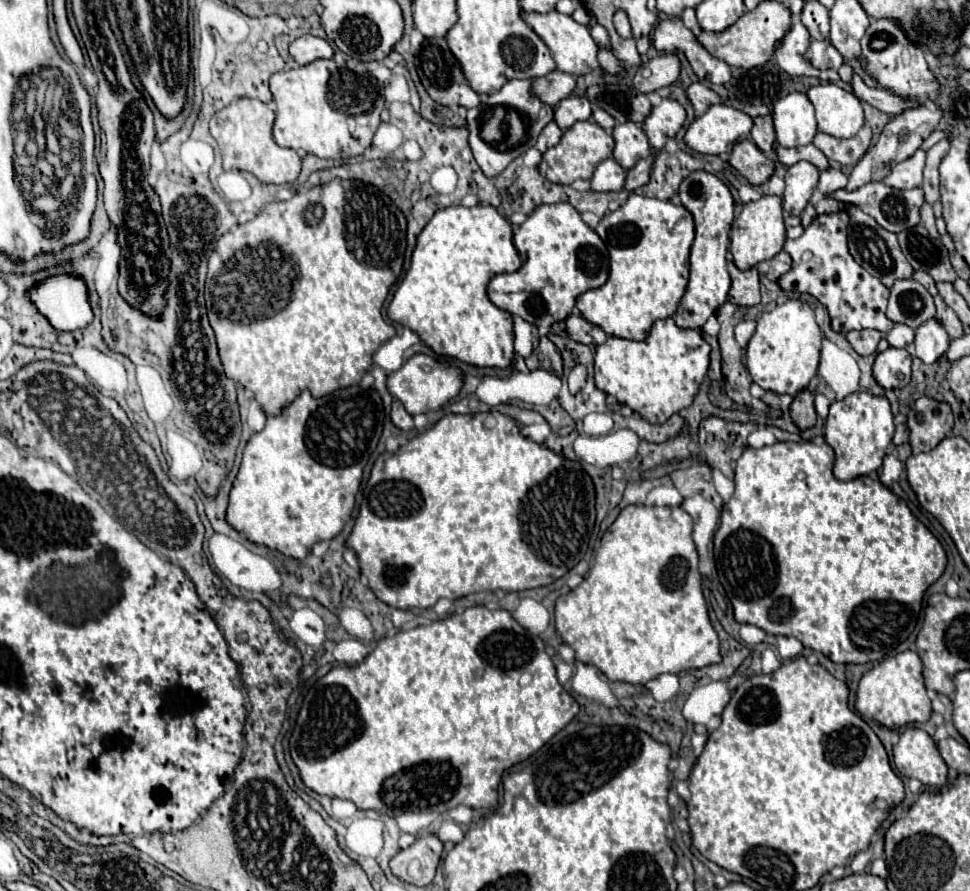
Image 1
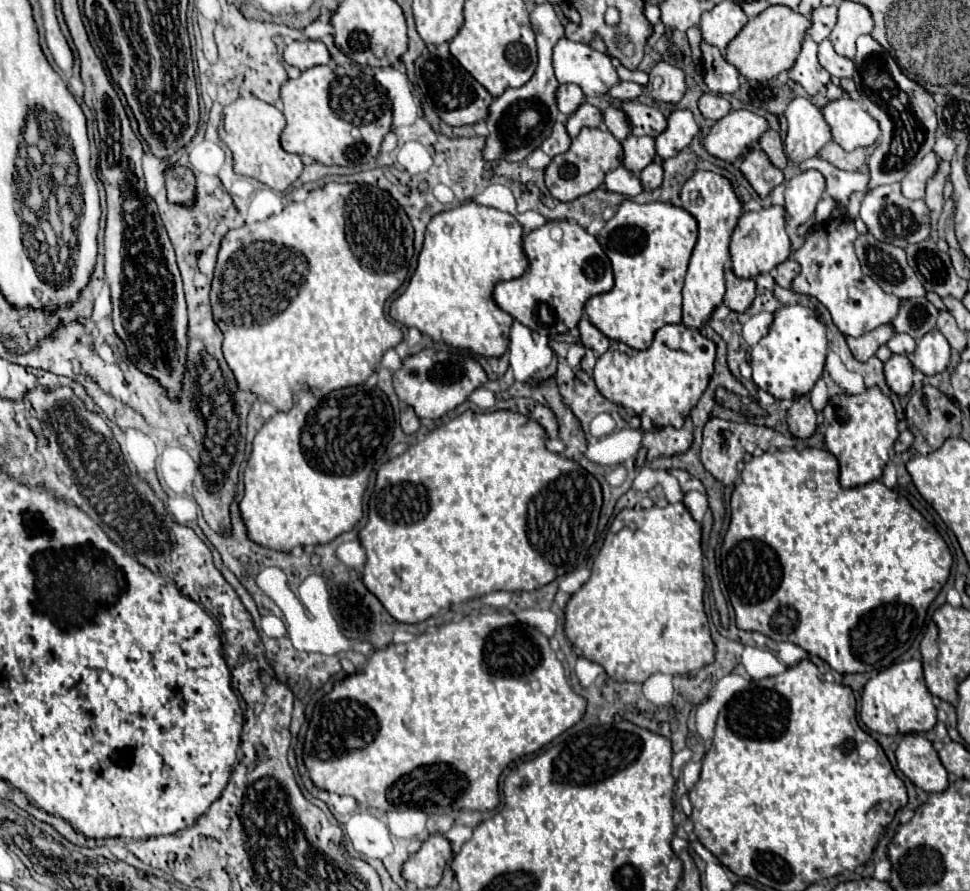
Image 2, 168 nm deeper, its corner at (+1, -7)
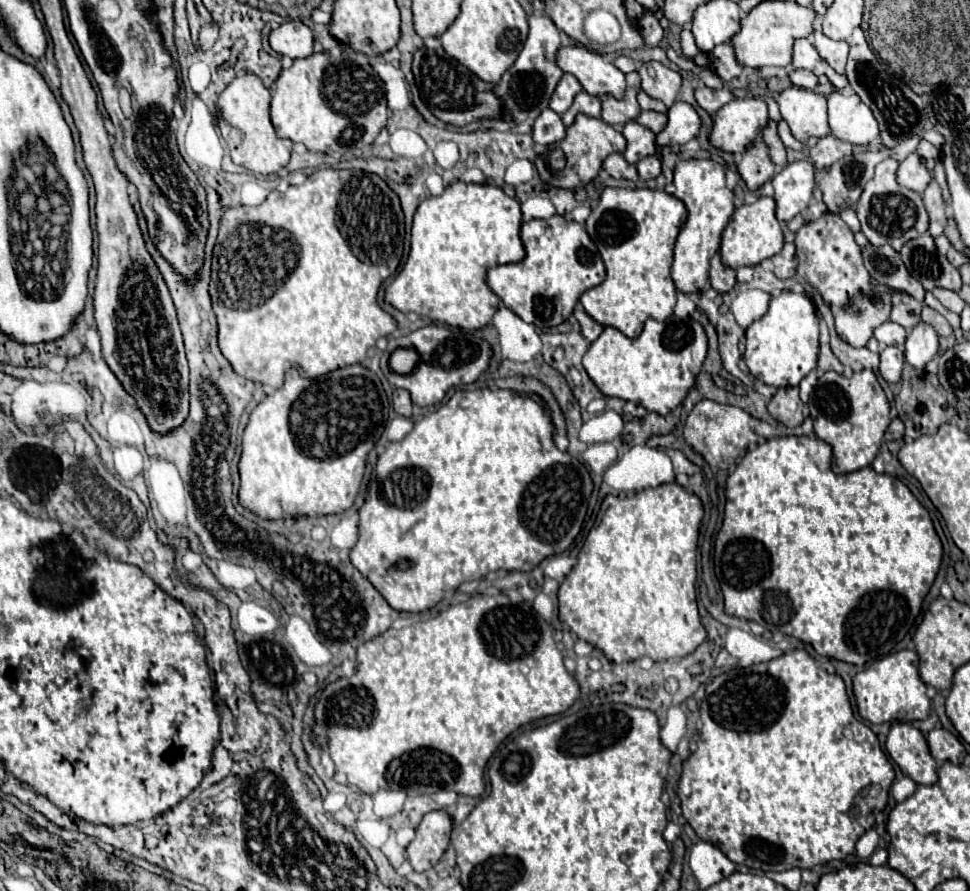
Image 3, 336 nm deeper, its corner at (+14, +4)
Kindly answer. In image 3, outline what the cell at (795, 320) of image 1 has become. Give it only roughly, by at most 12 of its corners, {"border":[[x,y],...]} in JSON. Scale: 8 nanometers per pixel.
{"border":[[803,293],[771,297],[745,331],[753,377],[787,387],[817,367],[819,317]]}

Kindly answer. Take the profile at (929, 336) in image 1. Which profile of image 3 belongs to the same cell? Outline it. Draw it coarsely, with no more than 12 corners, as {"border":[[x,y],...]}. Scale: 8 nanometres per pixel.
{"border":[[921,321],[907,335],[905,361],[925,367],[937,355],[935,329]]}

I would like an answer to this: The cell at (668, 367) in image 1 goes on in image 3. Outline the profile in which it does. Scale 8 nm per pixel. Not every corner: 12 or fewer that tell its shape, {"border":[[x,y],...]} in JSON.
{"border":[[701,323],[615,327],[583,367],[603,395],[669,415],[707,355]]}

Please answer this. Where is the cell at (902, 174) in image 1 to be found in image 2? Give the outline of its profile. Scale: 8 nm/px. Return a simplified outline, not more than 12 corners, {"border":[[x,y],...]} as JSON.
{"border":[[926,154],[900,182],[906,198],[924,198],[938,156]]}

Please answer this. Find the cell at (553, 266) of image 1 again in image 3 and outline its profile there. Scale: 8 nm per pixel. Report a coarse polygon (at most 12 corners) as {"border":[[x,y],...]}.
{"border":[[523,223],[525,259],[487,283],[523,321],[561,325],[605,279],[585,227]]}

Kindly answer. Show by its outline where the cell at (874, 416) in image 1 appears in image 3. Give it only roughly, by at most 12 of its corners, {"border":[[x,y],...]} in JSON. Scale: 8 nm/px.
{"border":[[871,369],[819,377],[807,405],[833,469],[871,465],[891,423]]}

